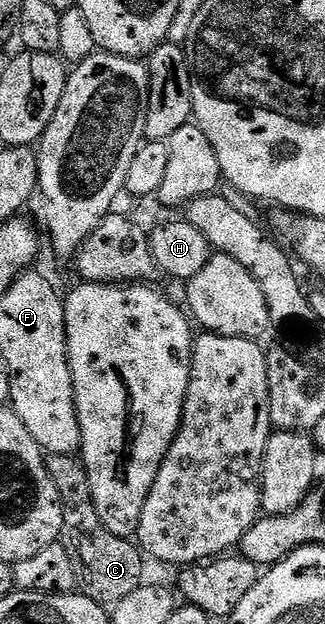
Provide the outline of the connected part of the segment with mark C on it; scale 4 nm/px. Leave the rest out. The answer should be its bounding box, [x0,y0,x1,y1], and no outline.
[44,453,145,605]

